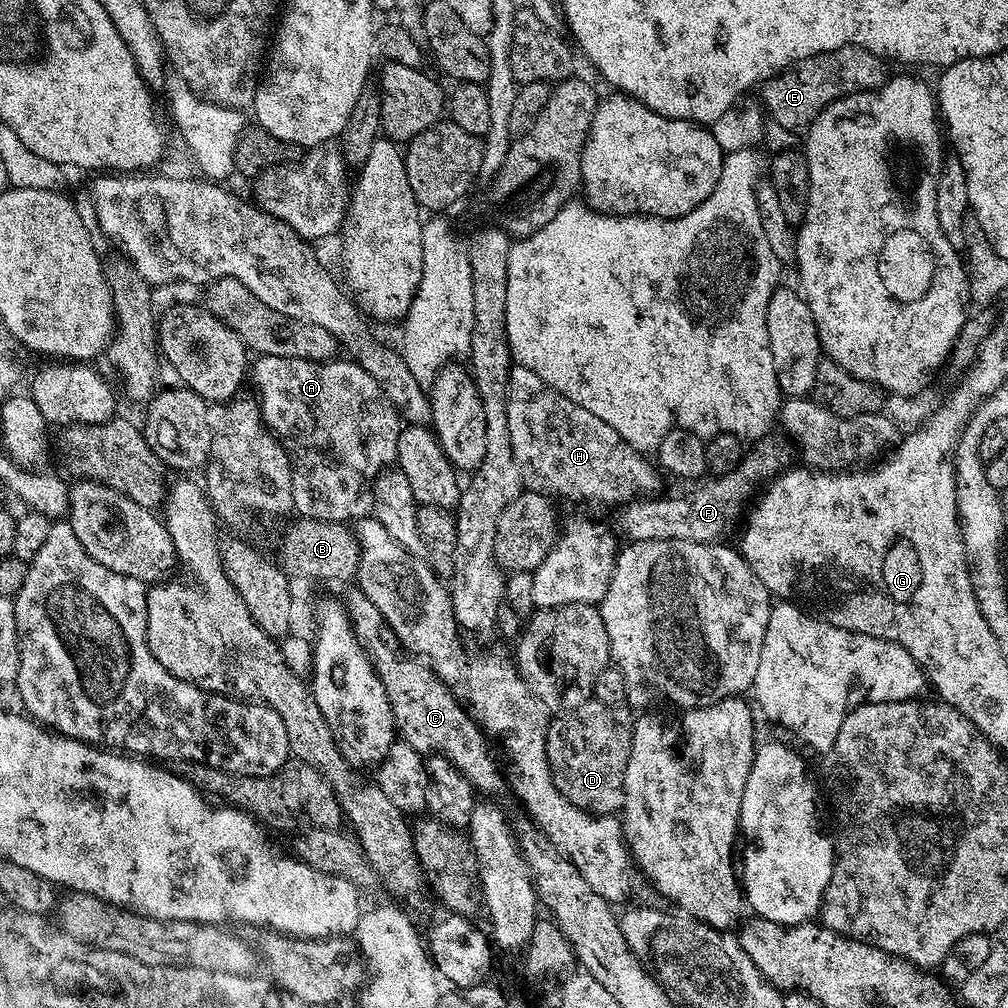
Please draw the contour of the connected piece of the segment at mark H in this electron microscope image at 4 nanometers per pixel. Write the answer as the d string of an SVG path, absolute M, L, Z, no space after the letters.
M513 363L510 382L506 386L506 406L506 419L510 422L510 443L514 446L518 470L522 470L525 489L543 492L549 498L561 496L564 500L585 500L588 504L613 506L659 493L656 491L660 488L661 473L645 453L631 448L622 434L606 426L602 418L594 418L594 414L590 414L590 410L582 410L578 402L570 402L570 398L552 391L550 385L542 382L538 374L534 374L534 370L526 370L526 366Z

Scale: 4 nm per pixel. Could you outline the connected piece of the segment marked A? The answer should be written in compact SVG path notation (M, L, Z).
M261 355L251 361L250 380L256 383L255 395L264 424L290 458L294 482L293 509L305 520L329 520L335 524L359 522L371 517L372 484L381 472L396 464L398 434L402 427L400 413L390 398L386 398L379 382L370 378L360 364L348 358L314 362Z

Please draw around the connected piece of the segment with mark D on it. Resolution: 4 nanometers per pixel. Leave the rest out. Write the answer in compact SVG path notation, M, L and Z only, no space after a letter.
M587 700L582 706L570 708L559 713L551 721L546 734L546 758L550 762L550 774L554 786L571 804L594 816L610 816L619 813L624 807L624 779L626 762L630 762L630 750L634 738L634 726L630 726L634 714L626 714L626 706L621 712L612 712L612 706L604 710L606 702Z

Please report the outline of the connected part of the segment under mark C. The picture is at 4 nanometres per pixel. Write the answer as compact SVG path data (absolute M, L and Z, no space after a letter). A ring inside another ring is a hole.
M359 590L353 591L354 594L349 600L346 600L348 617L352 619L352 628L356 636L360 639L360 644L364 647L364 653L370 658L378 678L382 678L382 686L386 686L386 698L390 698L390 706L394 714L394 722L399 739L405 740L414 750L422 754L431 754L434 756L445 756L468 781L471 782L477 793L488 794L498 782L498 772L493 758L488 750L485 733L479 724L472 718L472 713L457 700L456 695L448 689L445 684L437 678L435 672L428 667L425 661L415 657L390 630L386 618L378 614L378 606L366 598L366 594Z

